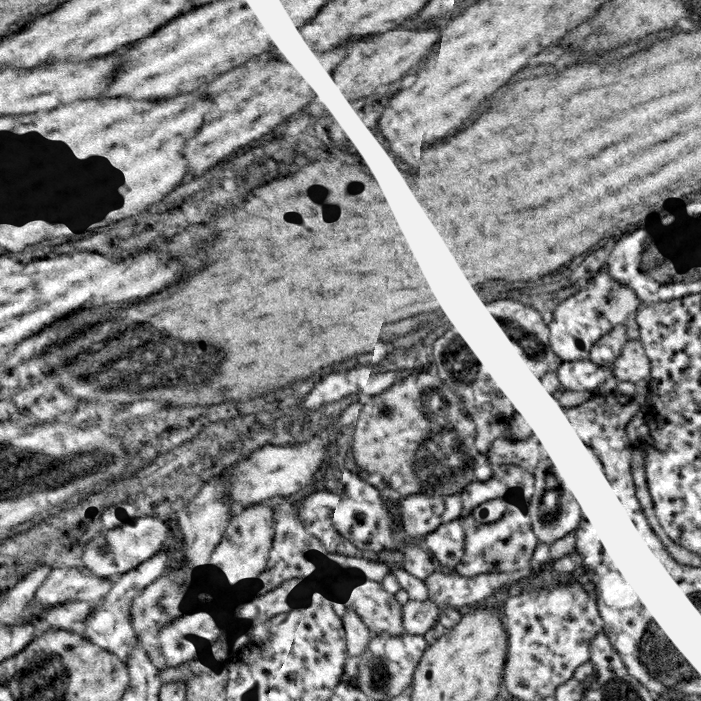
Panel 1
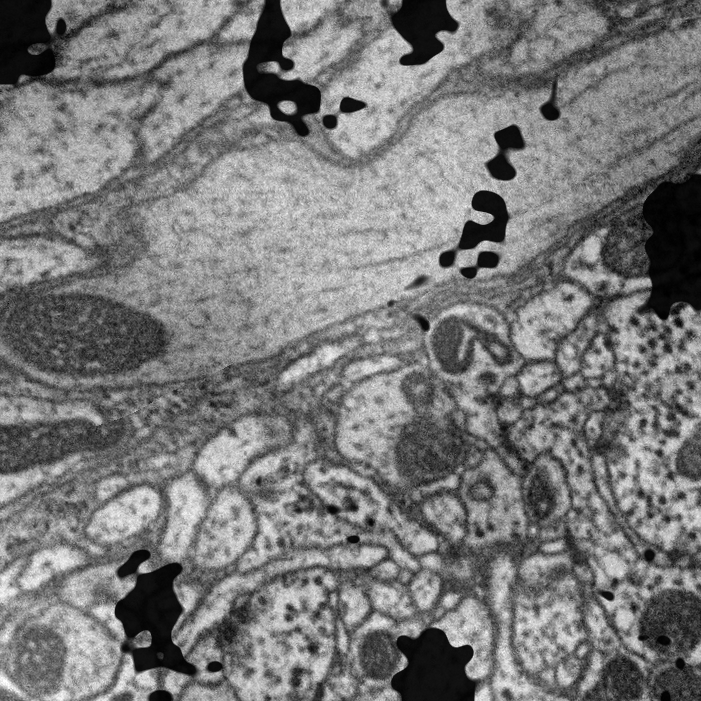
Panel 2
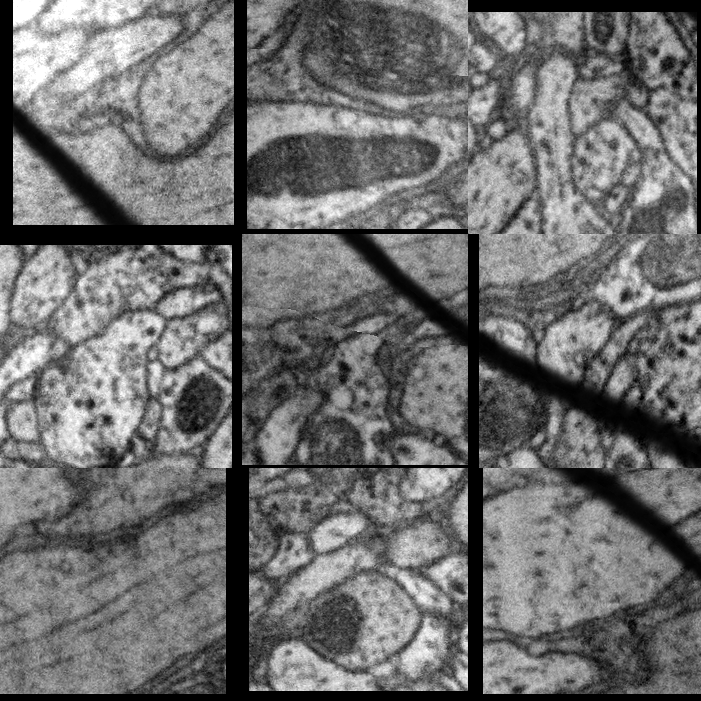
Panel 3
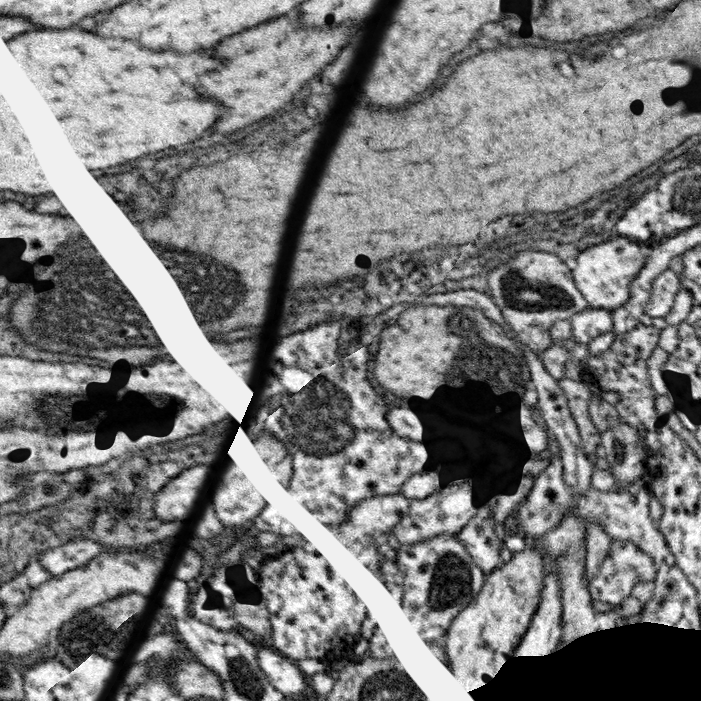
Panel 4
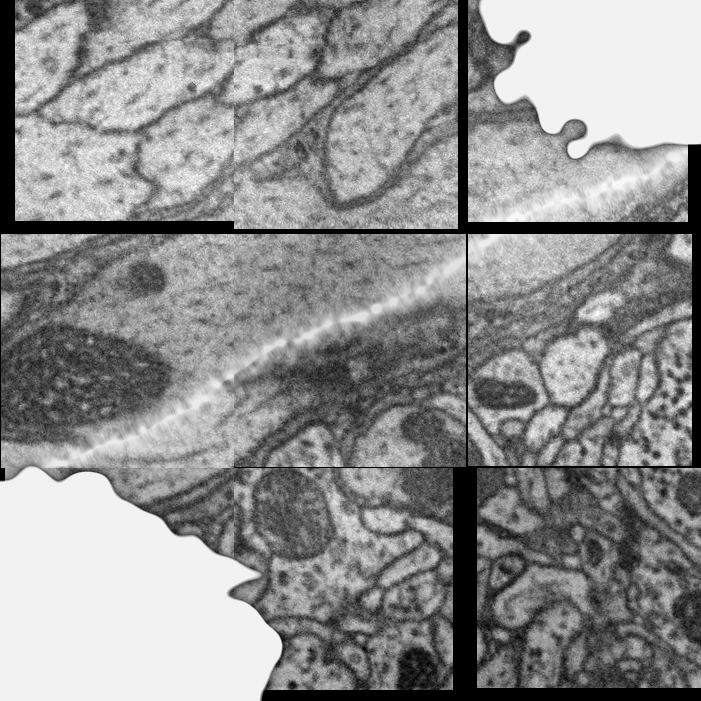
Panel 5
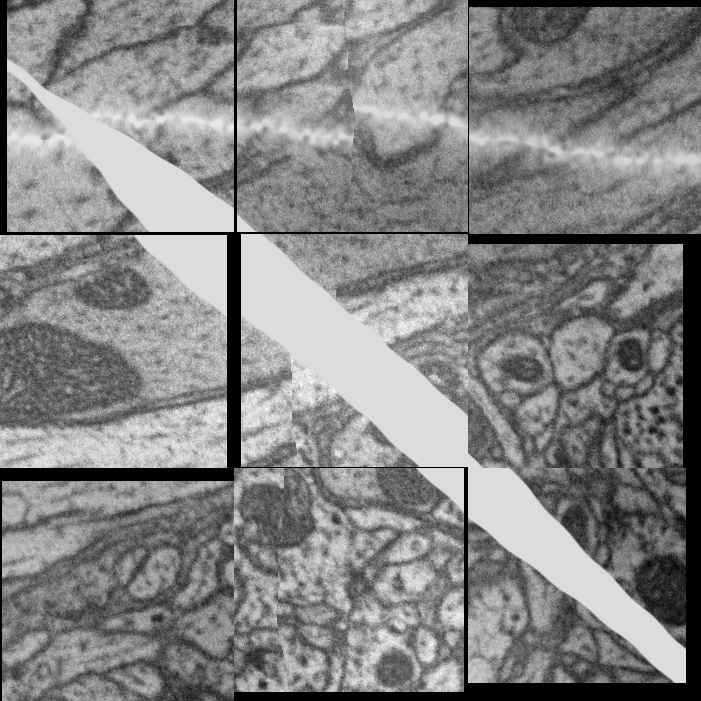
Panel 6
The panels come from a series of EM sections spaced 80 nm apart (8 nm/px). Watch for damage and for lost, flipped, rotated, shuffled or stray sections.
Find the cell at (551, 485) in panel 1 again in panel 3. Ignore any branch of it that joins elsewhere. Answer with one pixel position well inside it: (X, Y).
(606, 23)

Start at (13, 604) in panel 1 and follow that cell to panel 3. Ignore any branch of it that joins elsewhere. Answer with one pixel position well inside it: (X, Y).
(294, 551)

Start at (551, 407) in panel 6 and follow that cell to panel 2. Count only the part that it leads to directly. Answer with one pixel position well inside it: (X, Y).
(534, 378)

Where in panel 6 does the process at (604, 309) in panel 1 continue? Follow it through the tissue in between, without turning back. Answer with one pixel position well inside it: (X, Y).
(576, 349)

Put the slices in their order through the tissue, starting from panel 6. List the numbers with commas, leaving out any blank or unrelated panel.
6, 5, 4, 3, 2, 1

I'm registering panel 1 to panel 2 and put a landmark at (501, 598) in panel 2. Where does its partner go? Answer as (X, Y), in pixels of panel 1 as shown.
(502, 621)

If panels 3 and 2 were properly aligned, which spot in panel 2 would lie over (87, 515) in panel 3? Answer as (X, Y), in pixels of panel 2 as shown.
(503, 67)

